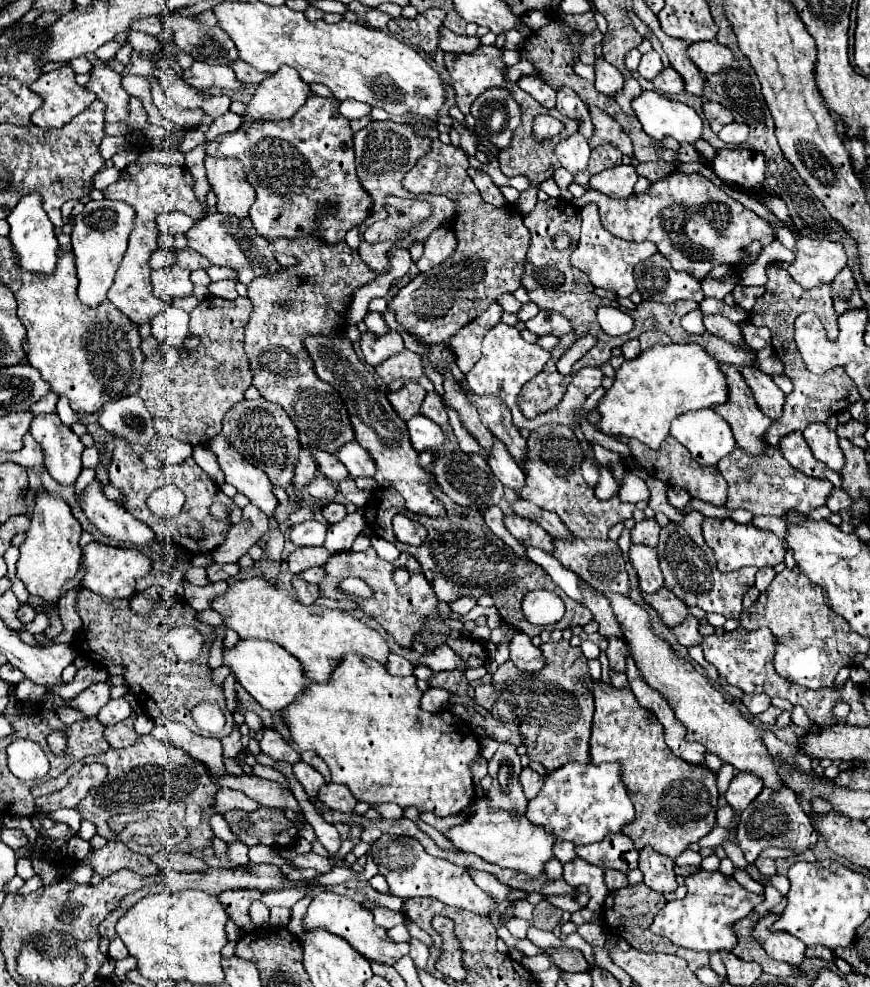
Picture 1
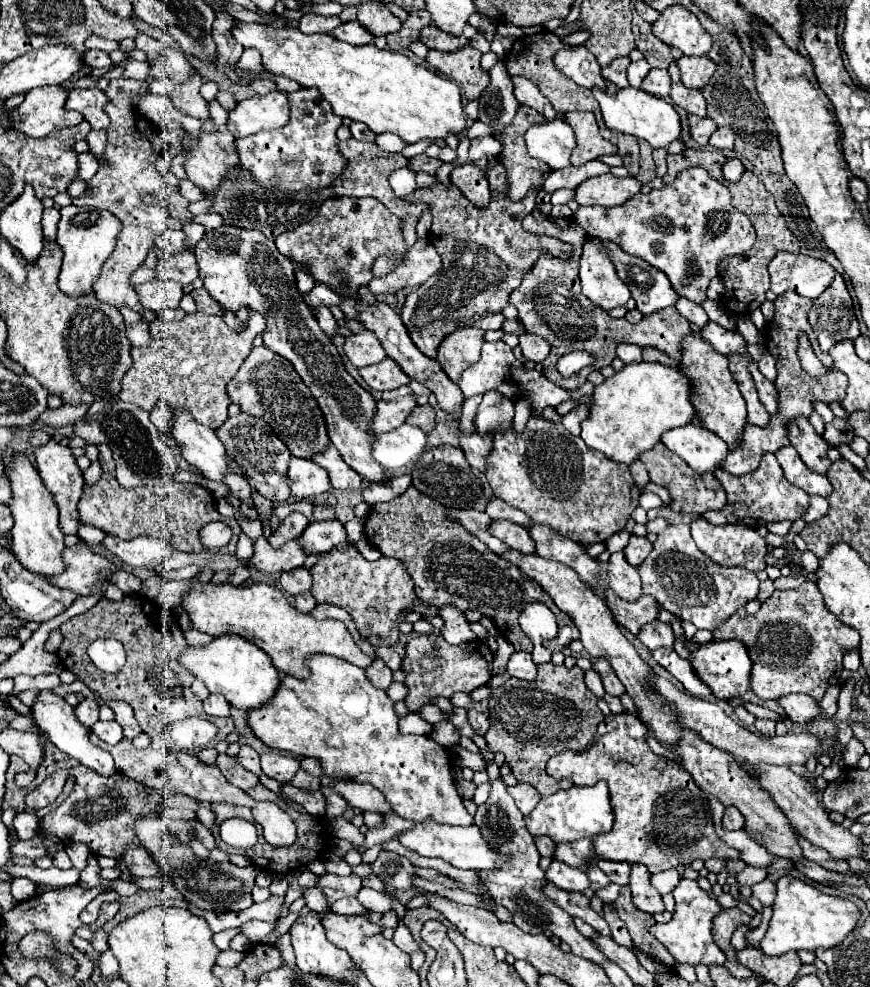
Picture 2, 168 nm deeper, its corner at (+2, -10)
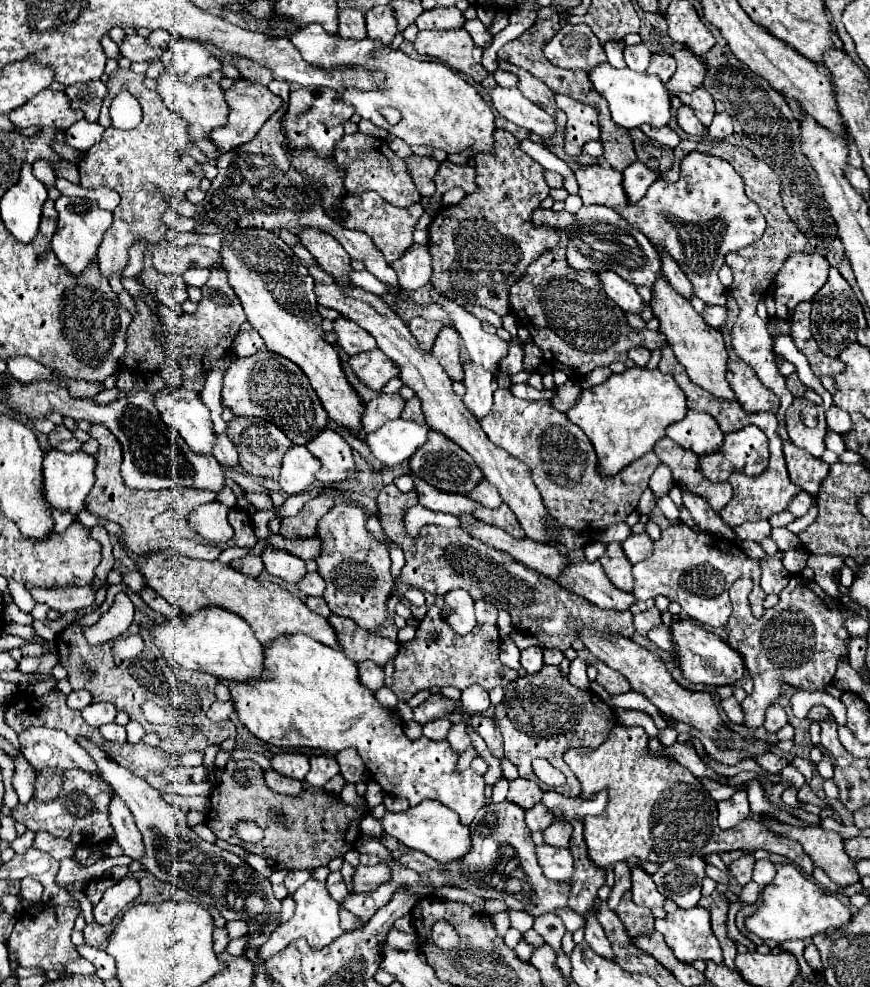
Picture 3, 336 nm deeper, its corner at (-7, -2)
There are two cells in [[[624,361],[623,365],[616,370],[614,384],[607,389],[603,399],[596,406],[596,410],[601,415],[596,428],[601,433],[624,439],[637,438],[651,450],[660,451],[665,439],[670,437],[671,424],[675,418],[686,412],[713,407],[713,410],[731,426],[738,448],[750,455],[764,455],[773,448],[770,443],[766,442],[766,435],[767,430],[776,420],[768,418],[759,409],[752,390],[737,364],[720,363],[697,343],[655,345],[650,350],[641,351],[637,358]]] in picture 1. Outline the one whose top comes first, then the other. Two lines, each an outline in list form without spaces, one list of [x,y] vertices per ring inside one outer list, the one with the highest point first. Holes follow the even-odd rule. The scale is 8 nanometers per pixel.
[[[697,343],[655,345],[650,350],[641,351],[637,358],[624,361],[616,370],[614,384],[596,406],[601,415],[596,428],[607,436],[637,438],[651,450],[660,451],[665,439],[670,437],[671,424],[675,418],[686,412],[726,404],[729,399],[727,376],[723,373],[722,363]]]
[[[722,363],[723,373],[727,376],[727,384],[729,390],[729,399],[726,404],[717,405],[713,410],[717,412],[731,426],[733,436],[735,437],[738,448],[747,452],[750,455],[764,455],[769,449],[772,449],[771,444],[766,442],[767,430],[769,430],[776,420],[768,418],[753,397],[753,393],[745,378],[741,374],[741,368],[737,364]]]

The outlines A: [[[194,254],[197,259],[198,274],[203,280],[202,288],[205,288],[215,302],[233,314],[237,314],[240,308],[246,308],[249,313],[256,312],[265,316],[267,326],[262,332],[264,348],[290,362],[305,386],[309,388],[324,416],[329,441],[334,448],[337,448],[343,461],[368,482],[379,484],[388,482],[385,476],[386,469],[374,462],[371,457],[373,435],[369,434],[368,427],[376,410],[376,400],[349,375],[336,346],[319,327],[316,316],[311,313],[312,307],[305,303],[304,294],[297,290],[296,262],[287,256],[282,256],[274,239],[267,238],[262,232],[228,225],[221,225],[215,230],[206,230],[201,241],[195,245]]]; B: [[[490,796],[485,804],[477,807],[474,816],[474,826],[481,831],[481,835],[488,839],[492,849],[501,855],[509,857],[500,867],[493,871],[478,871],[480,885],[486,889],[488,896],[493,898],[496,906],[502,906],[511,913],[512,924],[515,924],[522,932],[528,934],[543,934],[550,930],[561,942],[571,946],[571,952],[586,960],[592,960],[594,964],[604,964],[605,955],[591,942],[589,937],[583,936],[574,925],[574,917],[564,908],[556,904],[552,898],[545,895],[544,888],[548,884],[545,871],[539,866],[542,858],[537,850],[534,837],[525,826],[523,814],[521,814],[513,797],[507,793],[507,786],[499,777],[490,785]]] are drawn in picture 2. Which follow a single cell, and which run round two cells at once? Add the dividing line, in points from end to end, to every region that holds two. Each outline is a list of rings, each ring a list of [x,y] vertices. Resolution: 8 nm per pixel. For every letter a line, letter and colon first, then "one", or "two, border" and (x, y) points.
A: one
B: one

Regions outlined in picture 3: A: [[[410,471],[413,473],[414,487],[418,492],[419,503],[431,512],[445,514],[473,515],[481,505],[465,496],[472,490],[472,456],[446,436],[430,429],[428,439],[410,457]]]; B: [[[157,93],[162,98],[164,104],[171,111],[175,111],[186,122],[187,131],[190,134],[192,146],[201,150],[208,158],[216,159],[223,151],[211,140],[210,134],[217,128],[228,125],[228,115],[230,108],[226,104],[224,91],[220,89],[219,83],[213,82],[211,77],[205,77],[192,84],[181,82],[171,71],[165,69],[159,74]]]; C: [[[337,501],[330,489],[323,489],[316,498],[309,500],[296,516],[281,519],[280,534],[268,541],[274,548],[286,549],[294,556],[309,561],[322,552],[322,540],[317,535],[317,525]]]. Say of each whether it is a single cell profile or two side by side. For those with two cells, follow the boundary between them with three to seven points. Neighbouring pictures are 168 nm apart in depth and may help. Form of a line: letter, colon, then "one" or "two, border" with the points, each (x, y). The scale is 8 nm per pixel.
A: two, border (413, 475), (415, 474), (437, 489), (452, 493), (462, 493), (464, 495)
B: one
C: two, border (279, 534), (288, 538), (316, 535)

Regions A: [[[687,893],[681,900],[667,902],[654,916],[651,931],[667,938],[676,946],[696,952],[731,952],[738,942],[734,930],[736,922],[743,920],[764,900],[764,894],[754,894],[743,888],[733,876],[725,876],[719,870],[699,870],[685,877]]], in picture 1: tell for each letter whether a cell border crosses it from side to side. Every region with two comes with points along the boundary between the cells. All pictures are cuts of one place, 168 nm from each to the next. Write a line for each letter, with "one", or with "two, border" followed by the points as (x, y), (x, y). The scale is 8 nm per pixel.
A: one

